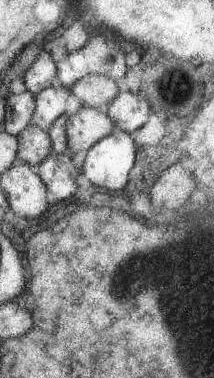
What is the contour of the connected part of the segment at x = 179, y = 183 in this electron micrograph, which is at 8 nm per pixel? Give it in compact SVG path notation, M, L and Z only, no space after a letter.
M178 160L163 170L153 182L148 192L149 202L155 208L175 210L180 204L188 202L193 188L191 172Z

